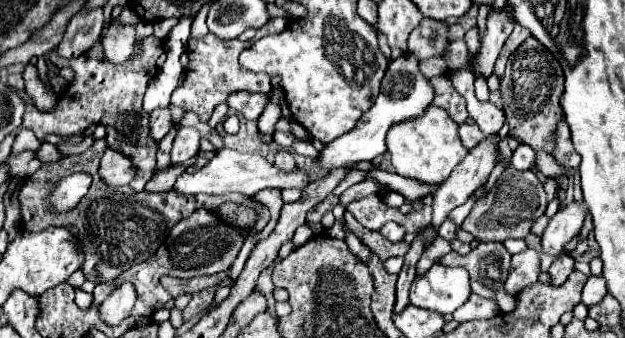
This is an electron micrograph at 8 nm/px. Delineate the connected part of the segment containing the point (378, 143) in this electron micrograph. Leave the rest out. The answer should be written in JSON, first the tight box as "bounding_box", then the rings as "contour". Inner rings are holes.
{"bounding_box":[318,54,434,168],"contour":[[[410,54],[392,60],[386,70],[386,76],[382,78],[382,88],[380,88],[378,98],[374,100],[374,106],[362,114],[362,118],[358,120],[354,130],[350,130],[346,136],[340,136],[338,140],[326,144],[324,150],[320,152],[318,162],[324,168],[344,168],[346,164],[354,164],[354,162],[362,162],[362,160],[370,162],[376,156],[382,156],[386,152],[388,130],[398,122],[408,122],[408,120],[420,118],[426,112],[426,106],[432,104],[432,100],[434,100],[434,86],[430,82],[430,78],[422,76],[418,60]]]}

